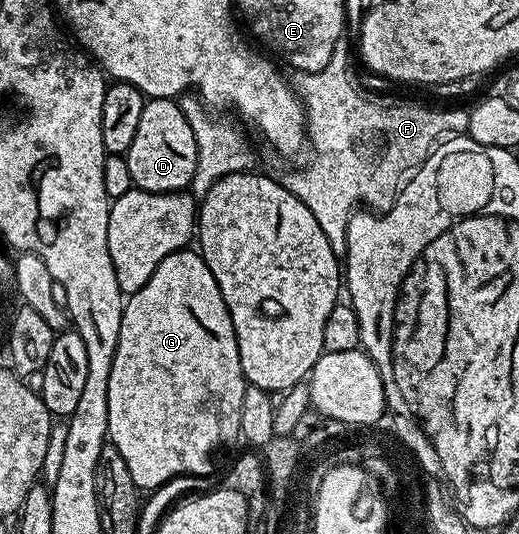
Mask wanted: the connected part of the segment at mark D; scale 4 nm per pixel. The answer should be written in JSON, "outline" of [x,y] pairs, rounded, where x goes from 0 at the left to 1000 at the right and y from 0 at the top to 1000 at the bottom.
{"outline":[[[322,182],[281,187],[276,217],[260,245],[260,262],[237,292],[245,313],[252,313],[252,335],[262,352],[287,361],[347,361],[362,356],[380,324],[380,270],[368,230],[360,230],[347,195]]]}

